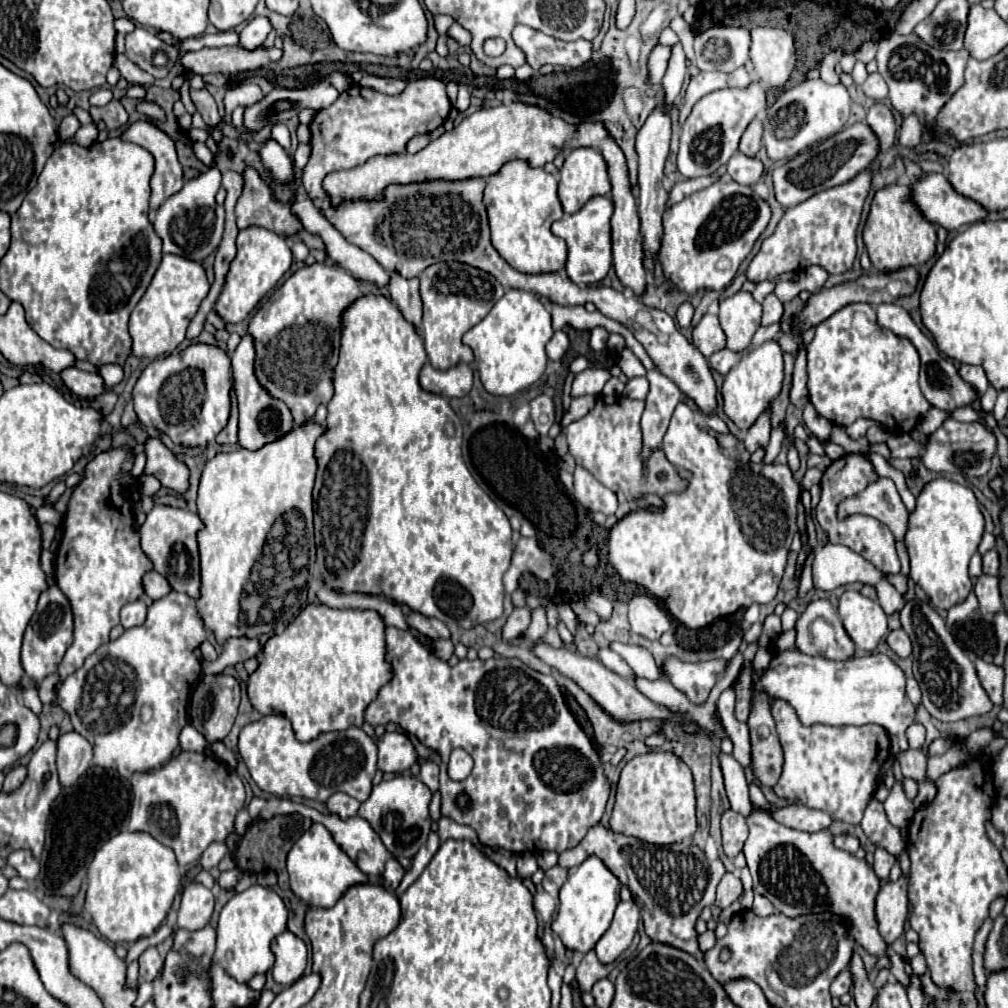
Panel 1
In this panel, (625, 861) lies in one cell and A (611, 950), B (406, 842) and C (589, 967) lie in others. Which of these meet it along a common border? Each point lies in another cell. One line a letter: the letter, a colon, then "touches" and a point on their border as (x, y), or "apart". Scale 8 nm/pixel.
A: touches (638, 908)
B: apart
C: apart

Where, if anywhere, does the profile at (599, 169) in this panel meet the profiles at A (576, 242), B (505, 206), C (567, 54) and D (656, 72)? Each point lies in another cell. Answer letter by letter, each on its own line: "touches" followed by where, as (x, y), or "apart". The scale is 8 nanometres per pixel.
A: touches (586, 202)
B: touches (558, 196)
C: apart
D: apart

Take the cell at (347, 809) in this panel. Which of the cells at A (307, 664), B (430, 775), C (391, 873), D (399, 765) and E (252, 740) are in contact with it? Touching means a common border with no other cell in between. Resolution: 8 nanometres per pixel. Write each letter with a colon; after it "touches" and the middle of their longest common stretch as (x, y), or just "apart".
A: apart
B: apart
C: apart
D: apart
E: touches (345, 793)

